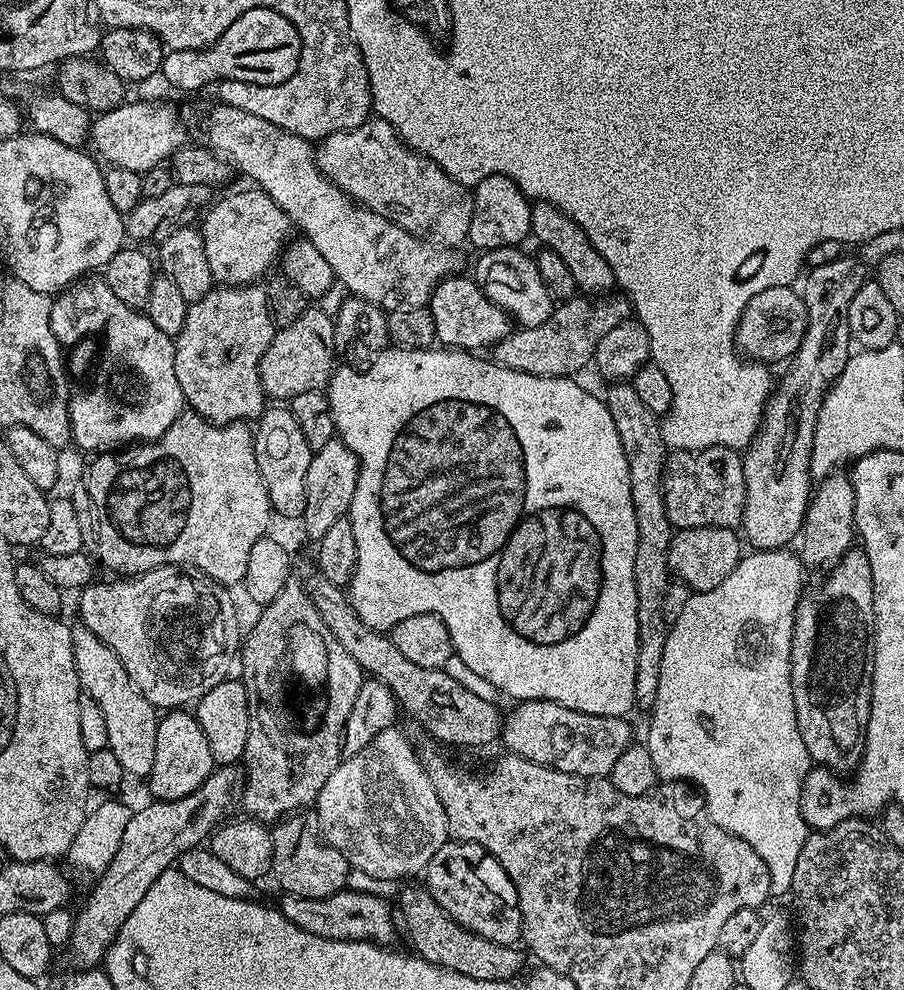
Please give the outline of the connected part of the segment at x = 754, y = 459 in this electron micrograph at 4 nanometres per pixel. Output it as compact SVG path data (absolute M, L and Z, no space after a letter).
M859 255L840 256L837 260L828 260L820 264L808 277L805 275L802 295L808 325L806 334L802 338L802 346L791 356L787 365L788 373L779 377L774 391L768 398L768 405L764 408L764 415L760 418L760 428L756 437L752 439L743 453L744 477L746 478L746 506L741 520L741 527L746 532L755 549L764 551L787 547L795 537L803 531L804 520L808 513L814 493L814 477L810 470L810 458L814 446L814 430L818 422L820 408L824 404L824 396L832 387L832 383L840 379L842 370L846 366L850 355L848 344L852 340L852 331L848 325L848 311L850 302L854 302L854 294L869 279L870 272Z

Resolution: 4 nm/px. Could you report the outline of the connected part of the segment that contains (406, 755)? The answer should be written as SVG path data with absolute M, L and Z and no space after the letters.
M395 727L386 729L366 750L341 759L339 766L326 778L322 794L318 794L314 811L320 823L324 841L338 850L353 869L365 872L376 880L396 880L399 876L423 873L430 858L438 854L443 844L448 843L448 823L446 810L430 786L430 778L416 757L413 741L407 740Z

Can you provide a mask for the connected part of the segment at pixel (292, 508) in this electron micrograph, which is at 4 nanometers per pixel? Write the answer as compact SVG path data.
M265 407L263 416L259 417L258 423L254 428L254 443L256 446L258 470L264 479L264 485L272 503L273 513L277 517L285 516L288 520L299 521L306 510L306 470L310 470L310 462L312 461L314 449L306 442L306 438L302 438L302 426L298 426L291 407Z

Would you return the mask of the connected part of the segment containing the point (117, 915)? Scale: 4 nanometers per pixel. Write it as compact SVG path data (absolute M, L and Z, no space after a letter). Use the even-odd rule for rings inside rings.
M235 764L213 767L212 773L186 798L177 800L153 799L145 808L136 808L110 866L92 888L88 901L75 913L76 921L66 952L72 955L77 969L97 967L107 957L110 946L122 930L126 918L146 898L146 890L158 882L163 872L169 871L179 857L191 848L199 848L220 827L232 807L237 807L238 797L244 787L245 773Z

